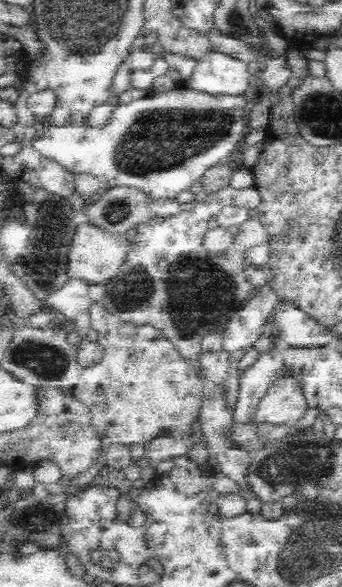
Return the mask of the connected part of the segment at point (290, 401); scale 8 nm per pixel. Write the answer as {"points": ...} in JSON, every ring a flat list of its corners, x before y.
{"points":[[281,378,264,394,253,411,252,422,285,425,288,421,298,421,306,413,308,406,301,392,300,382,291,378]]}

